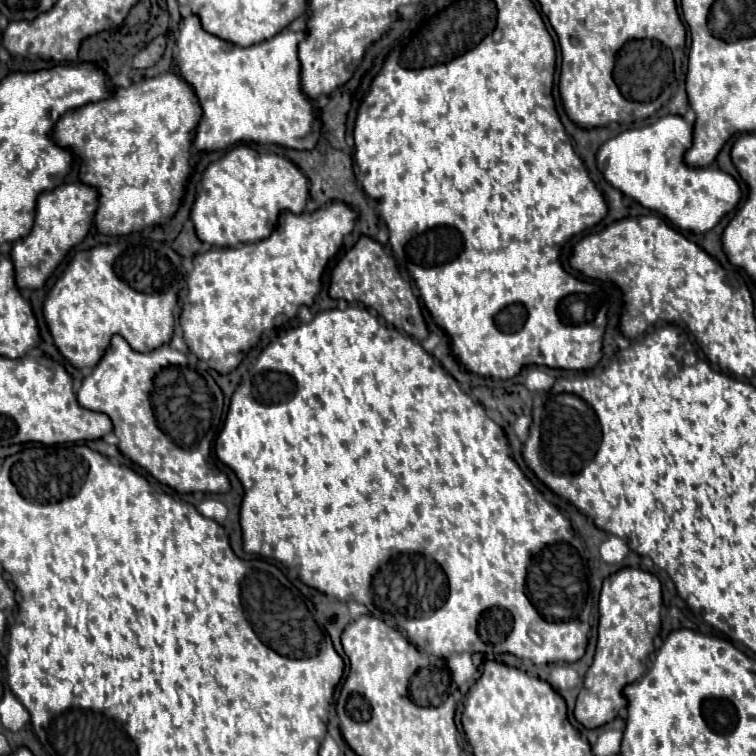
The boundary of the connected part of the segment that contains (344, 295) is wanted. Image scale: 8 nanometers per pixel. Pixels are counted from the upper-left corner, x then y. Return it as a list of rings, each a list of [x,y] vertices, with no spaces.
[[[362,236],[334,266],[330,274],[328,294],[330,298],[342,298],[346,302],[354,300],[362,302],[366,308],[382,316],[386,324],[404,330],[408,336],[414,336],[418,342],[422,342],[428,336],[420,304],[412,292],[410,282],[398,274],[396,262],[386,254],[384,246],[368,236]]]

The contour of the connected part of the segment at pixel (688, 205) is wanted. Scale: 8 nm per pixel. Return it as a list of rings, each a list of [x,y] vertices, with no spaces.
[[[666,116],[646,128],[626,130],[622,134],[610,138],[608,142],[604,142],[596,154],[596,166],[604,174],[606,182],[612,188],[620,190],[624,196],[636,200],[644,208],[656,210],[666,220],[670,220],[676,228],[700,234],[700,232],[708,232],[710,228],[714,228],[724,214],[734,210],[736,204],[740,202],[742,194],[740,194],[738,182],[730,174],[726,174],[718,168],[690,168],[690,166],[686,166],[684,152],[690,148],[690,144],[692,144],[692,124],[688,124],[680,116]]]

